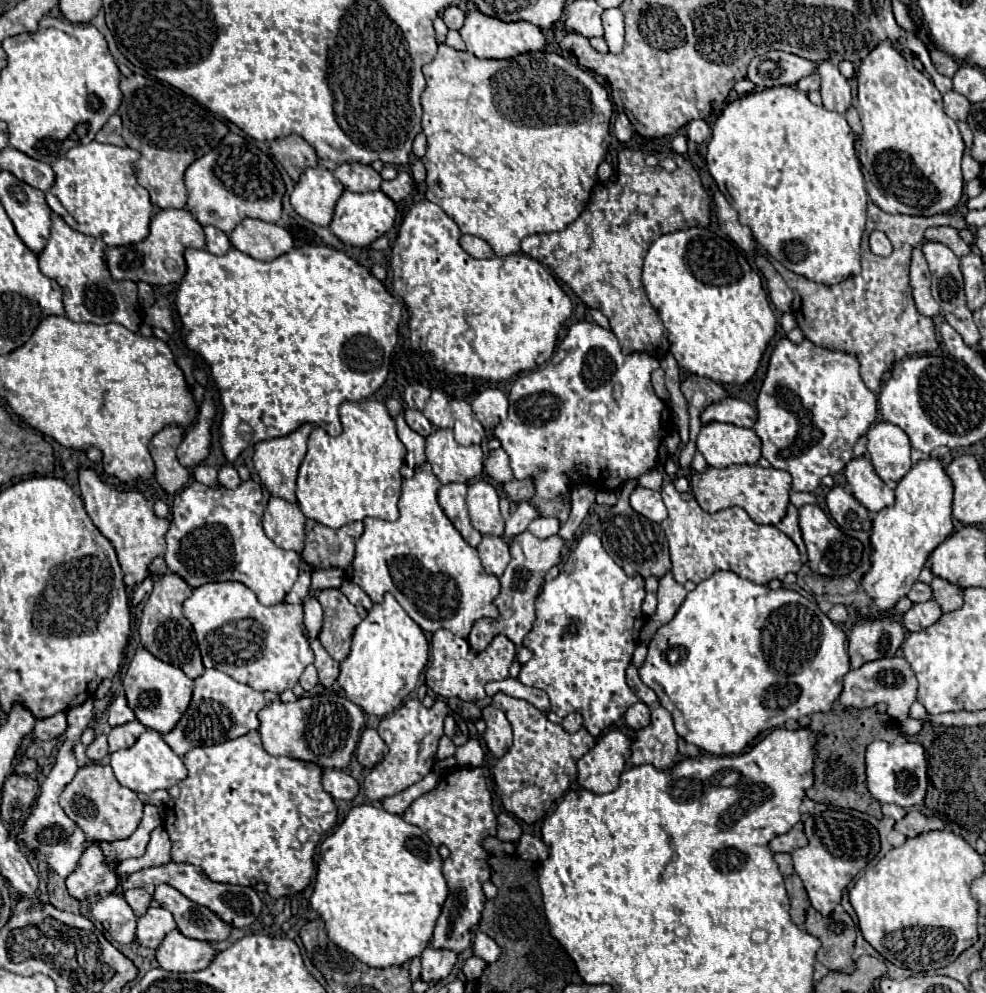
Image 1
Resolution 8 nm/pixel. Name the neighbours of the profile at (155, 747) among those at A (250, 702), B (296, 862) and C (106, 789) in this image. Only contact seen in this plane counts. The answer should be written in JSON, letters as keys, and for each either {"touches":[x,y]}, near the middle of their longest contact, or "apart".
{"A":{"touches":[170,747]},"B":{"touches":[184,777]},"C":{"touches":[121,783]}}

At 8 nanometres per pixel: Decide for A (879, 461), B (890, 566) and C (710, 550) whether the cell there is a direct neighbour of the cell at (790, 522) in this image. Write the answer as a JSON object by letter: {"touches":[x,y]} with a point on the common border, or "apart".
{"A":"apart","B":"apart","C":{"touches":[789,539]}}

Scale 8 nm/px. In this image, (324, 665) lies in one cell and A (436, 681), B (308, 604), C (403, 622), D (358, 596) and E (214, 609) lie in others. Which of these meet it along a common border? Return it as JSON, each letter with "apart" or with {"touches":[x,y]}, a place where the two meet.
{"A":"apart","B":{"touches":[308,633]},"C":{"touches":[338,674]},"D":"apart","E":{"touches":[308,644]}}

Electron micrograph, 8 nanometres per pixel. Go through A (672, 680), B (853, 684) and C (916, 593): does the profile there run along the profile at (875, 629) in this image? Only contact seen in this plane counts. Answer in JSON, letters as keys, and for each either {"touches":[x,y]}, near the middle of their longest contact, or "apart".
{"A":{"touches":[848,653]},"B":{"touches":[872,661]},"C":"apart"}

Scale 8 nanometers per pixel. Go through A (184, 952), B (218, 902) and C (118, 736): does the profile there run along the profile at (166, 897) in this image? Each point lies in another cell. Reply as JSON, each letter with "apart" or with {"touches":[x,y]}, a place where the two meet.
{"A":{"touches":[193,937]},"B":{"touches":[194,902]},"C":"apart"}

